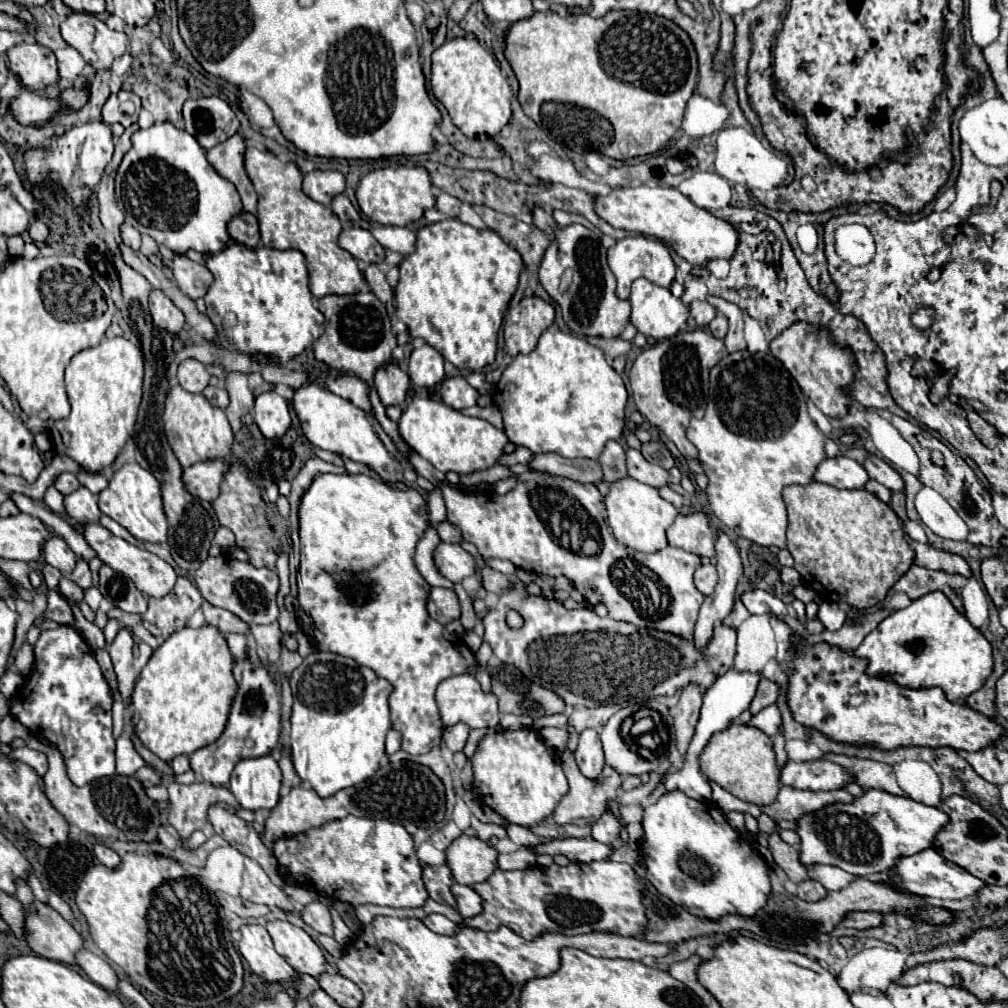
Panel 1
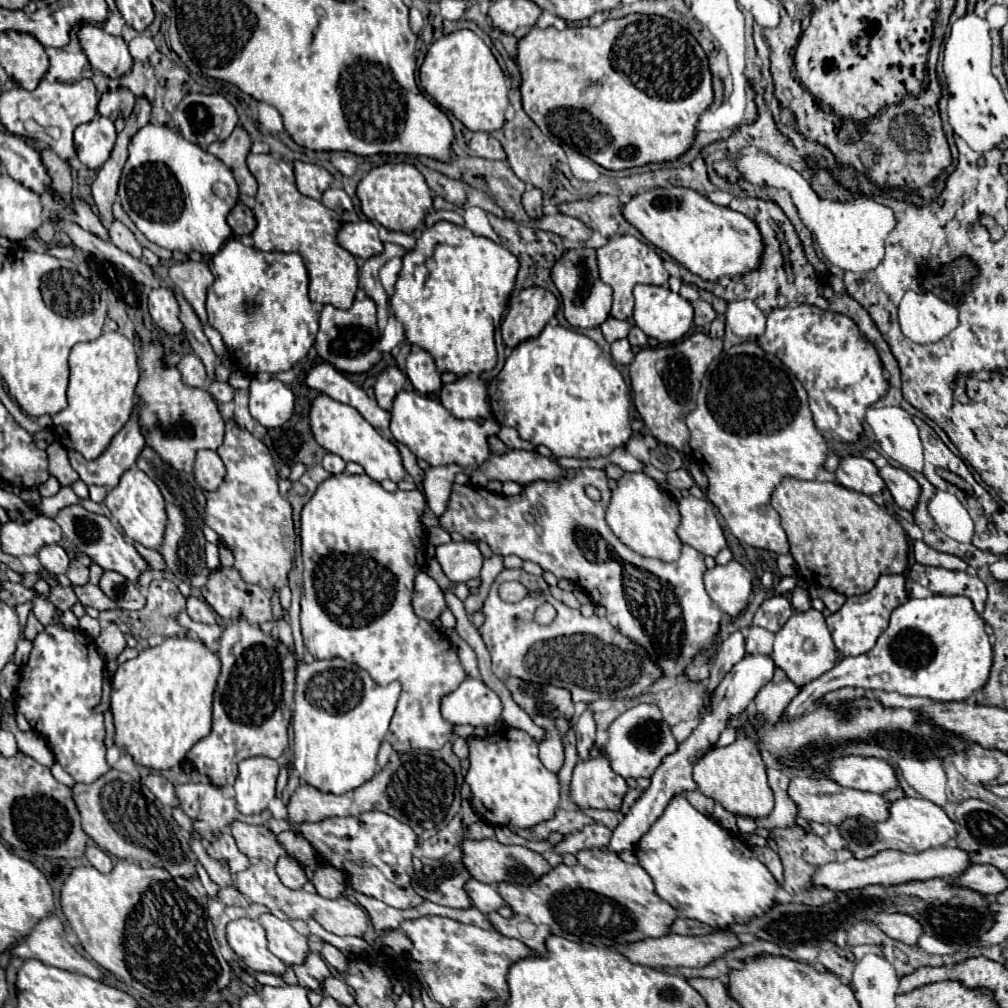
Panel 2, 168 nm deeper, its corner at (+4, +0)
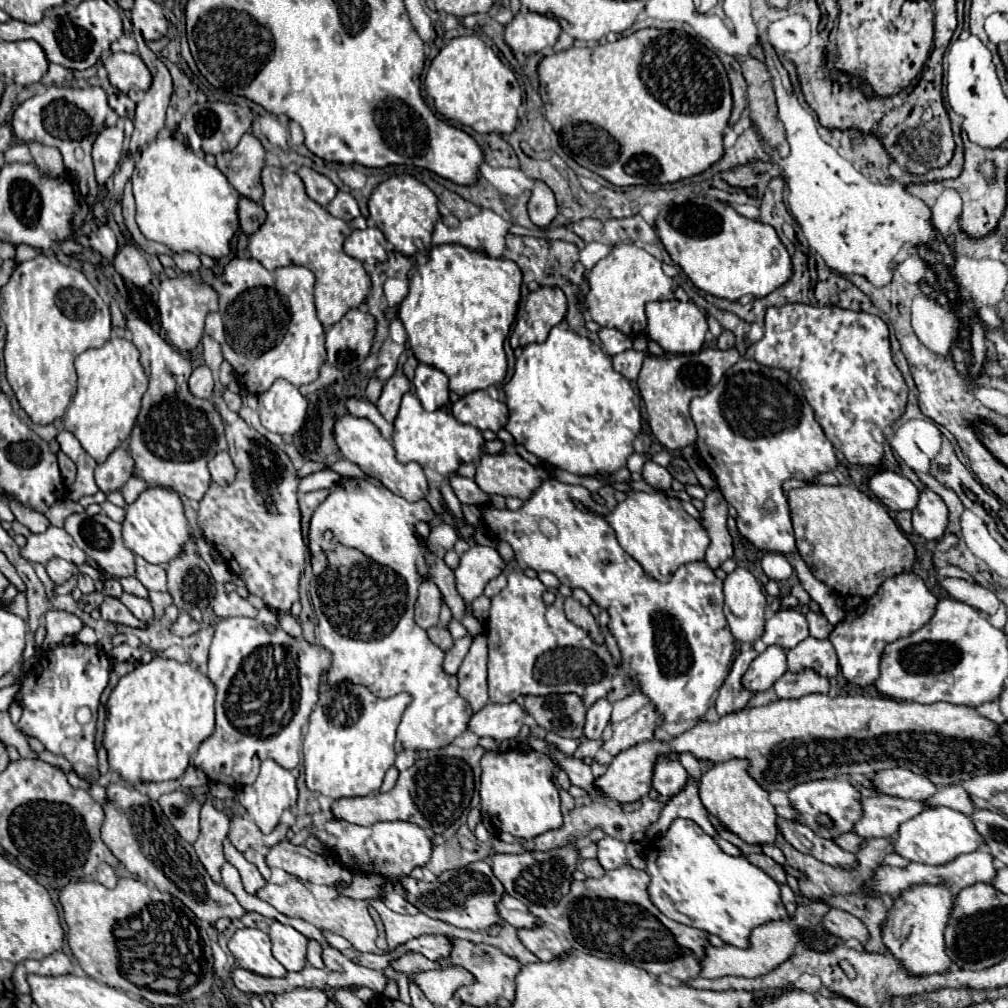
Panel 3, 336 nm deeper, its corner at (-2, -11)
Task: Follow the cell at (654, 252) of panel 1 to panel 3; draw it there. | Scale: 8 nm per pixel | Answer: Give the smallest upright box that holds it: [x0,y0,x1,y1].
[585,244,675,338]

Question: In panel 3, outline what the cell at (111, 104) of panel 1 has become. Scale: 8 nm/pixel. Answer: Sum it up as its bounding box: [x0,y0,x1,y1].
[109,94,135,118]

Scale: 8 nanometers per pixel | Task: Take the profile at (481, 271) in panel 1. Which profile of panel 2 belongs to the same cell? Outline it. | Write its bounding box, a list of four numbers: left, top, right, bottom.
[389,221,517,375]

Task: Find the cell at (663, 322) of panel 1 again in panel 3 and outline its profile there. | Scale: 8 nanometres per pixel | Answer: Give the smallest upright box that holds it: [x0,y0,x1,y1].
[645,300,707,354]

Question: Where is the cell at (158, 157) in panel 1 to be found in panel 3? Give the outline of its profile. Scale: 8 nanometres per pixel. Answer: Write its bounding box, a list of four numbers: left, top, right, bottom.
[133,138,239,260]

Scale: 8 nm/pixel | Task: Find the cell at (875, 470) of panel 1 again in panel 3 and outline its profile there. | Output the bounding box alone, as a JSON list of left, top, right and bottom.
[913,490,949,540]

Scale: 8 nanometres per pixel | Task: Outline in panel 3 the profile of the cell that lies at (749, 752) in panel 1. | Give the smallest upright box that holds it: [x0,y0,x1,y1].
[699,760,777,844]

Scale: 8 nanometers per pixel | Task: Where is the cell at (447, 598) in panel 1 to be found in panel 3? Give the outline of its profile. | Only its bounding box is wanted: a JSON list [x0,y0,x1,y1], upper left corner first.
[415,580,441,630]

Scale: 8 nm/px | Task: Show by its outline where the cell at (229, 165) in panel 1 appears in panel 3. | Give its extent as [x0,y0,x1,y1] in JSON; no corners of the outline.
[217,134,265,202]

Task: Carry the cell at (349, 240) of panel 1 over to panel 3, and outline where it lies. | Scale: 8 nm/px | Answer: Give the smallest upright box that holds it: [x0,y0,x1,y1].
[345,228,387,264]

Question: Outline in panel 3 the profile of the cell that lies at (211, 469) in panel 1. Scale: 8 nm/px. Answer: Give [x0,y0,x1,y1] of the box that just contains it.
[209,452,235,484]

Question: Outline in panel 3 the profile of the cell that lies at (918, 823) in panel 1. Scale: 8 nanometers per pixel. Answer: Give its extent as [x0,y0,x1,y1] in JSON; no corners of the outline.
[893,806,983,866]

